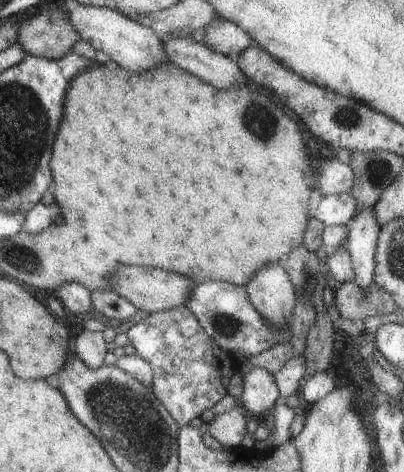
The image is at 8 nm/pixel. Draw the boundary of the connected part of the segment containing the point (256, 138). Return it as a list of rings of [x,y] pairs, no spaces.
[[[161,62],[161,72],[159,68],[153,68],[151,72],[139,72],[139,74],[133,74],[129,72],[129,88],[127,88],[127,70],[119,68],[113,64],[97,64],[97,68],[93,70],[87,70],[87,72],[78,72],[69,83],[69,90],[67,90],[67,96],[65,96],[65,110],[63,110],[63,124],[59,124],[59,132],[55,134],[55,140],[53,140],[53,152],[51,152],[51,162],[49,162],[49,168],[51,168],[51,174],[53,174],[53,200],[57,202],[57,206],[61,208],[61,216],[63,220],[73,226],[75,230],[77,228],[83,228],[83,236],[75,236],[75,242],[77,242],[77,248],[79,250],[87,250],[87,252],[95,252],[95,254],[101,254],[101,266],[103,262],[113,262],[115,267],[118,264],[122,265],[135,265],[143,264],[143,266],[153,266],[153,268],[161,268],[161,270],[169,270],[169,272],[175,272],[175,274],[181,274],[181,276],[187,276],[187,278],[197,278],[197,282],[207,282],[207,280],[225,280],[225,282],[231,282],[231,284],[244,287],[247,284],[247,280],[255,274],[255,270],[267,262],[275,262],[277,258],[281,258],[283,254],[287,254],[291,248],[297,248],[302,244],[303,231],[306,229],[309,216],[305,216],[307,212],[307,198],[311,194],[311,188],[305,184],[303,176],[305,172],[309,172],[309,162],[307,162],[307,154],[303,150],[303,142],[301,142],[301,133],[297,124],[289,116],[281,111],[281,108],[277,104],[273,104],[268,96],[268,92],[263,89],[248,86],[245,84],[231,85],[229,90],[217,90],[209,84],[203,84],[199,78],[191,76],[189,72],[181,72],[179,67],[175,70],[175,66],[171,62]]]

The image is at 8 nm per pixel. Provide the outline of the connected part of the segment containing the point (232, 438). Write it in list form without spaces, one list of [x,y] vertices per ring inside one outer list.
[[[231,409],[204,424],[202,431],[206,431],[211,438],[215,439],[225,449],[239,446],[239,442],[245,436],[245,419],[241,411]]]

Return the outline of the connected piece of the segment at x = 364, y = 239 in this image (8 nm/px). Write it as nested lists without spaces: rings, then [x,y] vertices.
[[[373,207],[359,209],[345,224],[348,228],[344,247],[347,249],[354,281],[363,290],[372,284],[373,257],[380,224],[375,218]]]

